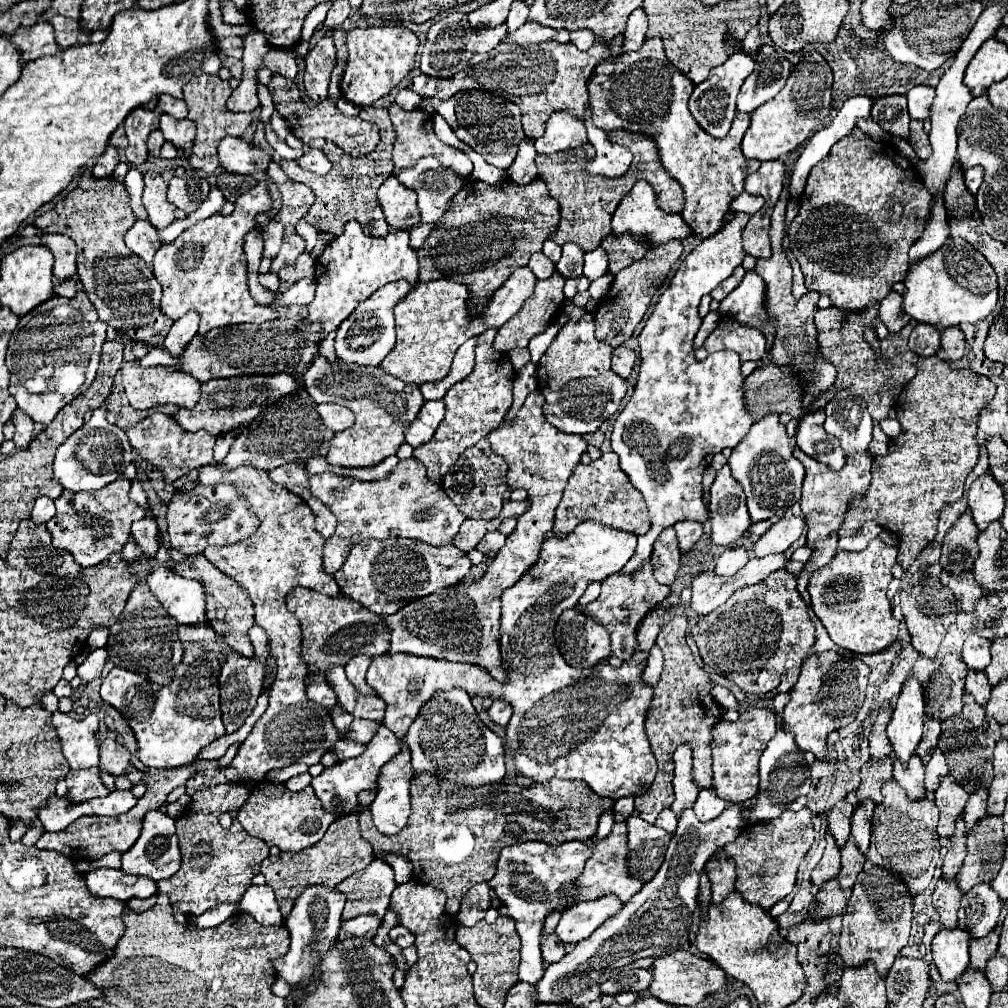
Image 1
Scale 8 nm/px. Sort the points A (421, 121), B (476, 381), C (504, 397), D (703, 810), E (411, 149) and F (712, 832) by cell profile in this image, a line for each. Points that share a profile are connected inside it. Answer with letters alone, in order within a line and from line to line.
A E
B C
D
F

